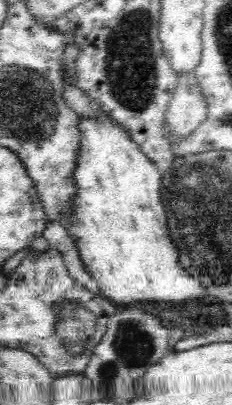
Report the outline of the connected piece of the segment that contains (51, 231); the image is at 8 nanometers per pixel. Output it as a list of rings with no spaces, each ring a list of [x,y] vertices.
[[[48,221],[44,225],[43,236],[44,239],[48,240],[52,250],[58,250],[61,253],[70,276],[89,292],[99,294],[98,283],[86,271],[78,248],[74,243],[73,237],[68,233],[68,229],[60,221]]]

